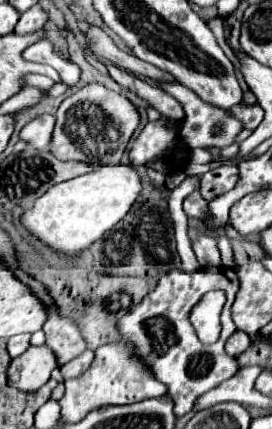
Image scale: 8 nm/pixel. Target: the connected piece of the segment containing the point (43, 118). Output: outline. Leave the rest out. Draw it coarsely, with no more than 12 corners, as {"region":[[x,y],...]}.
{"region":[[40,115],[19,137],[37,149],[50,145],[54,115]]}

